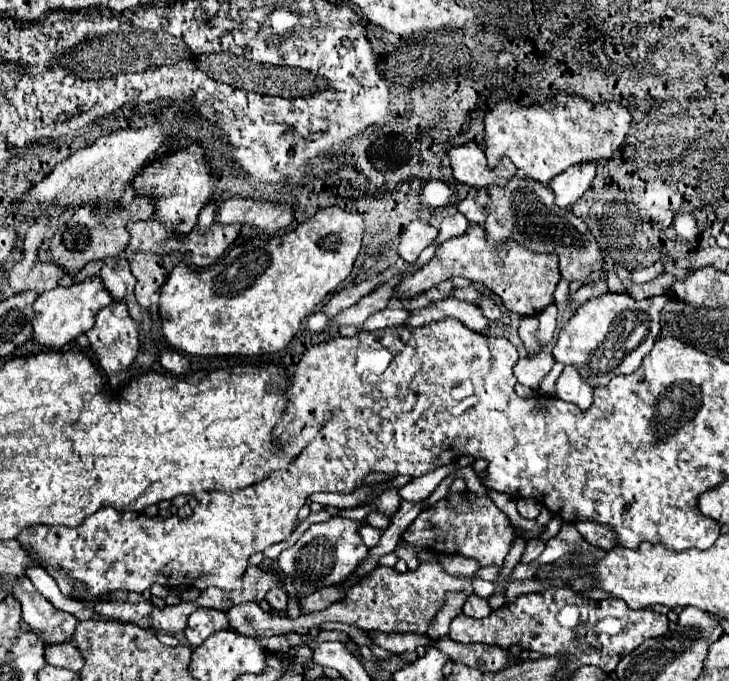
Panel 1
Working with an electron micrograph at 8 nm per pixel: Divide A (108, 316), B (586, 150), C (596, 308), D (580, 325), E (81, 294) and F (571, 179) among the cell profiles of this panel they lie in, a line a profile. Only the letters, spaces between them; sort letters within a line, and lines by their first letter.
A
B
C D
E
F

